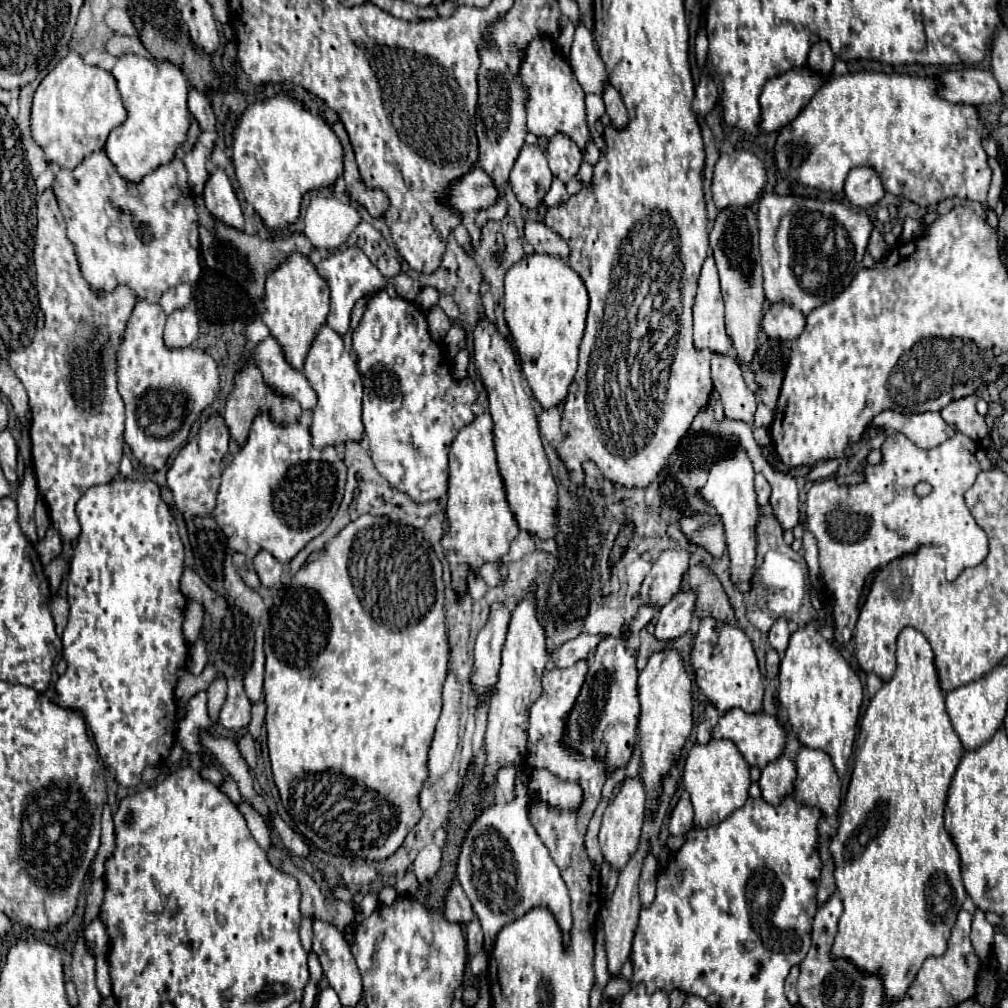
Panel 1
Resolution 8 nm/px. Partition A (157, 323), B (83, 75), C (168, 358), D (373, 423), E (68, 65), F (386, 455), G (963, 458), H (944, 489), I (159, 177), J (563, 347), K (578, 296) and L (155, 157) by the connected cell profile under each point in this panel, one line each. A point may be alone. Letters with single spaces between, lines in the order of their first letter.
A C
B E
D F
G H
I
J K
L

